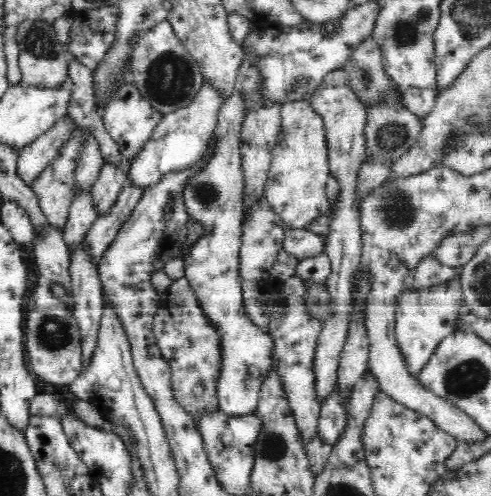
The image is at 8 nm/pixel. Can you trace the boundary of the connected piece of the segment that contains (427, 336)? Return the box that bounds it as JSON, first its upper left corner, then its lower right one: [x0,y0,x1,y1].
[395,272,464,380]

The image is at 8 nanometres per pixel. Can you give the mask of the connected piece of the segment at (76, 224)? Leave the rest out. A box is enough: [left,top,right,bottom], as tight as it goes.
[63,188,98,256]

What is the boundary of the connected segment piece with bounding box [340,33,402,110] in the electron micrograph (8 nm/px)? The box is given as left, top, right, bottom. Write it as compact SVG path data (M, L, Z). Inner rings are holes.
M373 33L340 69L344 69L348 85L367 110L374 105L386 106L402 100L402 91L386 74L382 52L375 43Z

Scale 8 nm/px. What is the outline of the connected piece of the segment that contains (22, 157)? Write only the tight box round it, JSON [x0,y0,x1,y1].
[17,114,76,185]

